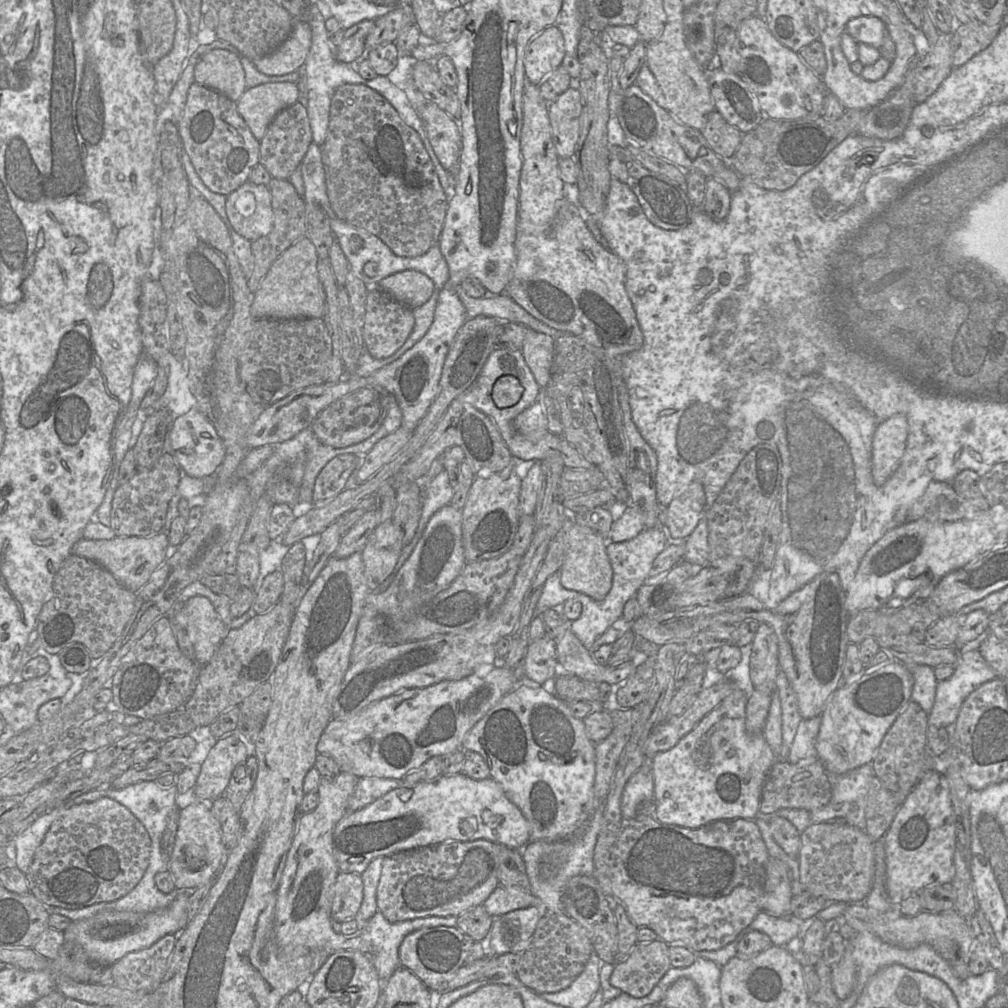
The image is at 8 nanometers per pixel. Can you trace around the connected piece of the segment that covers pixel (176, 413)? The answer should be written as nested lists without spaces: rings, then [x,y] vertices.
[[[173,353],[158,360],[158,365],[168,368],[168,385],[164,394],[150,407],[152,410],[167,410],[171,423],[192,408],[199,408],[199,402],[190,391],[187,376],[187,360],[177,360]]]

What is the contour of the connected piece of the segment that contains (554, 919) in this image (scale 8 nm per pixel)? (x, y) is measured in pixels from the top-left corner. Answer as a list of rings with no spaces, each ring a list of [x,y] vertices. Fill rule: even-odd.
[[[545,913],[521,954],[517,977],[538,994],[554,993],[567,988],[584,970],[593,953],[593,944],[584,927],[566,913]]]

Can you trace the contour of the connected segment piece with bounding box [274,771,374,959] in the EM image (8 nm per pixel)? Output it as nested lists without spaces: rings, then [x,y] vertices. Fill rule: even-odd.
[[[340,771],[334,778],[321,777],[317,789],[319,796],[317,807],[310,813],[303,813],[300,818],[298,830],[287,855],[277,894],[274,930],[276,941],[280,947],[302,945],[311,950],[326,950],[329,953],[354,950],[362,952],[371,959],[374,956],[373,946],[360,936],[359,931],[352,936],[344,936],[341,933],[336,933],[331,926],[332,898],[334,885],[339,874],[333,850],[333,831],[336,824],[349,812],[348,802],[358,780],[357,776],[344,771]]]

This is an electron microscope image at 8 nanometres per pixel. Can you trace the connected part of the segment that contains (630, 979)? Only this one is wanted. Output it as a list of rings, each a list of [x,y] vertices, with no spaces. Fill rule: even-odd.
[[[661,939],[647,943],[637,942],[622,961],[616,962],[610,981],[614,987],[619,988],[622,992],[636,998],[642,998],[652,991],[671,966],[669,944]]]

